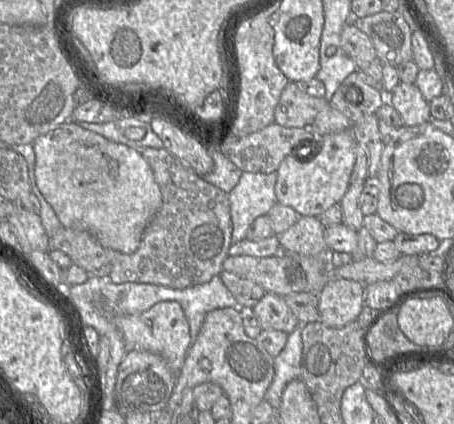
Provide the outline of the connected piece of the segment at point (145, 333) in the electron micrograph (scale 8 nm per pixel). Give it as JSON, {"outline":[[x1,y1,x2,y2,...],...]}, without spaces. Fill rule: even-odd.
{"outline":[[162,301,139,315,115,315,114,324,129,350,144,350,161,355,178,376,191,346,190,329,182,307,176,301]]}

